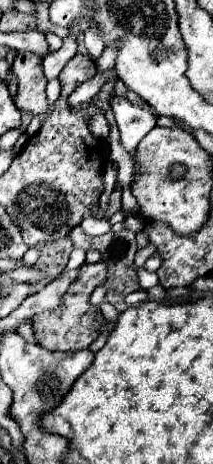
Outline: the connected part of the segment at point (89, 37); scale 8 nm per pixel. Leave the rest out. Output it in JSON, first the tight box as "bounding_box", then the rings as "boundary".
{"bounding_box":[83,31,105,59],"boundary":[[[87,31],[83,37],[83,43],[85,43],[85,47],[93,59],[99,59],[99,55],[105,49],[105,45],[101,43],[101,35],[97,35],[97,31]]]}

